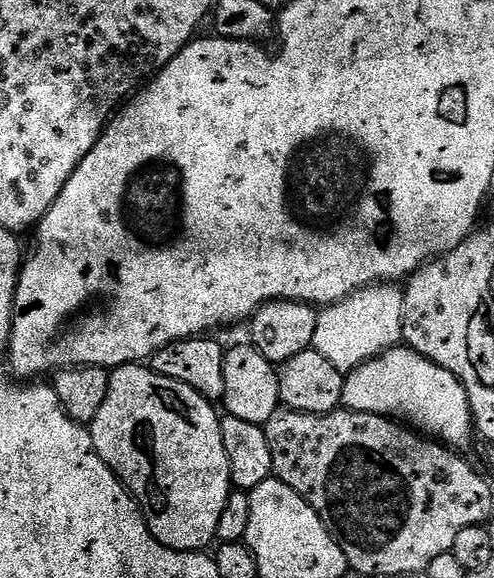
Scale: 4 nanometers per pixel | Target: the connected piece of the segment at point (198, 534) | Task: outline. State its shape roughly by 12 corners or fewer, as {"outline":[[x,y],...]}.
{"outline":[[140,363],[88,425],[163,546],[217,540],[221,416]]}

